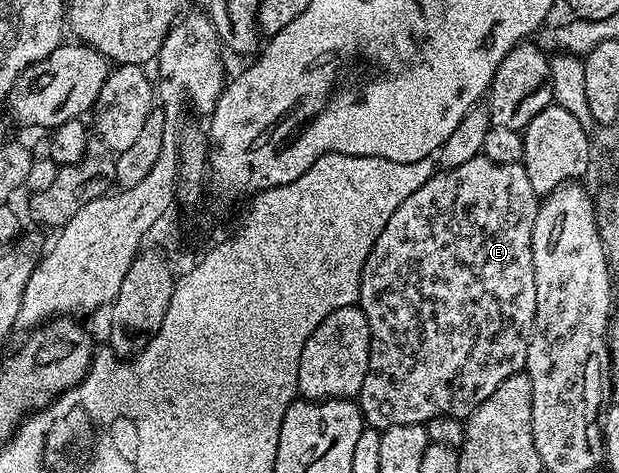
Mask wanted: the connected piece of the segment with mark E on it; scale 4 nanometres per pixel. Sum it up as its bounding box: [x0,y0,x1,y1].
[356,155,539,431]

